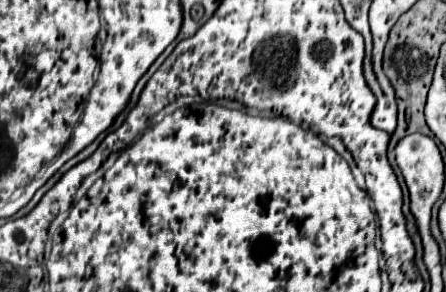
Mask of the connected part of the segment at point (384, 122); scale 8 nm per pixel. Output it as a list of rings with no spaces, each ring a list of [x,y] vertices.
[[[395,93],[391,97],[377,97],[377,105],[371,117],[373,127],[393,133],[397,127],[397,99]]]

